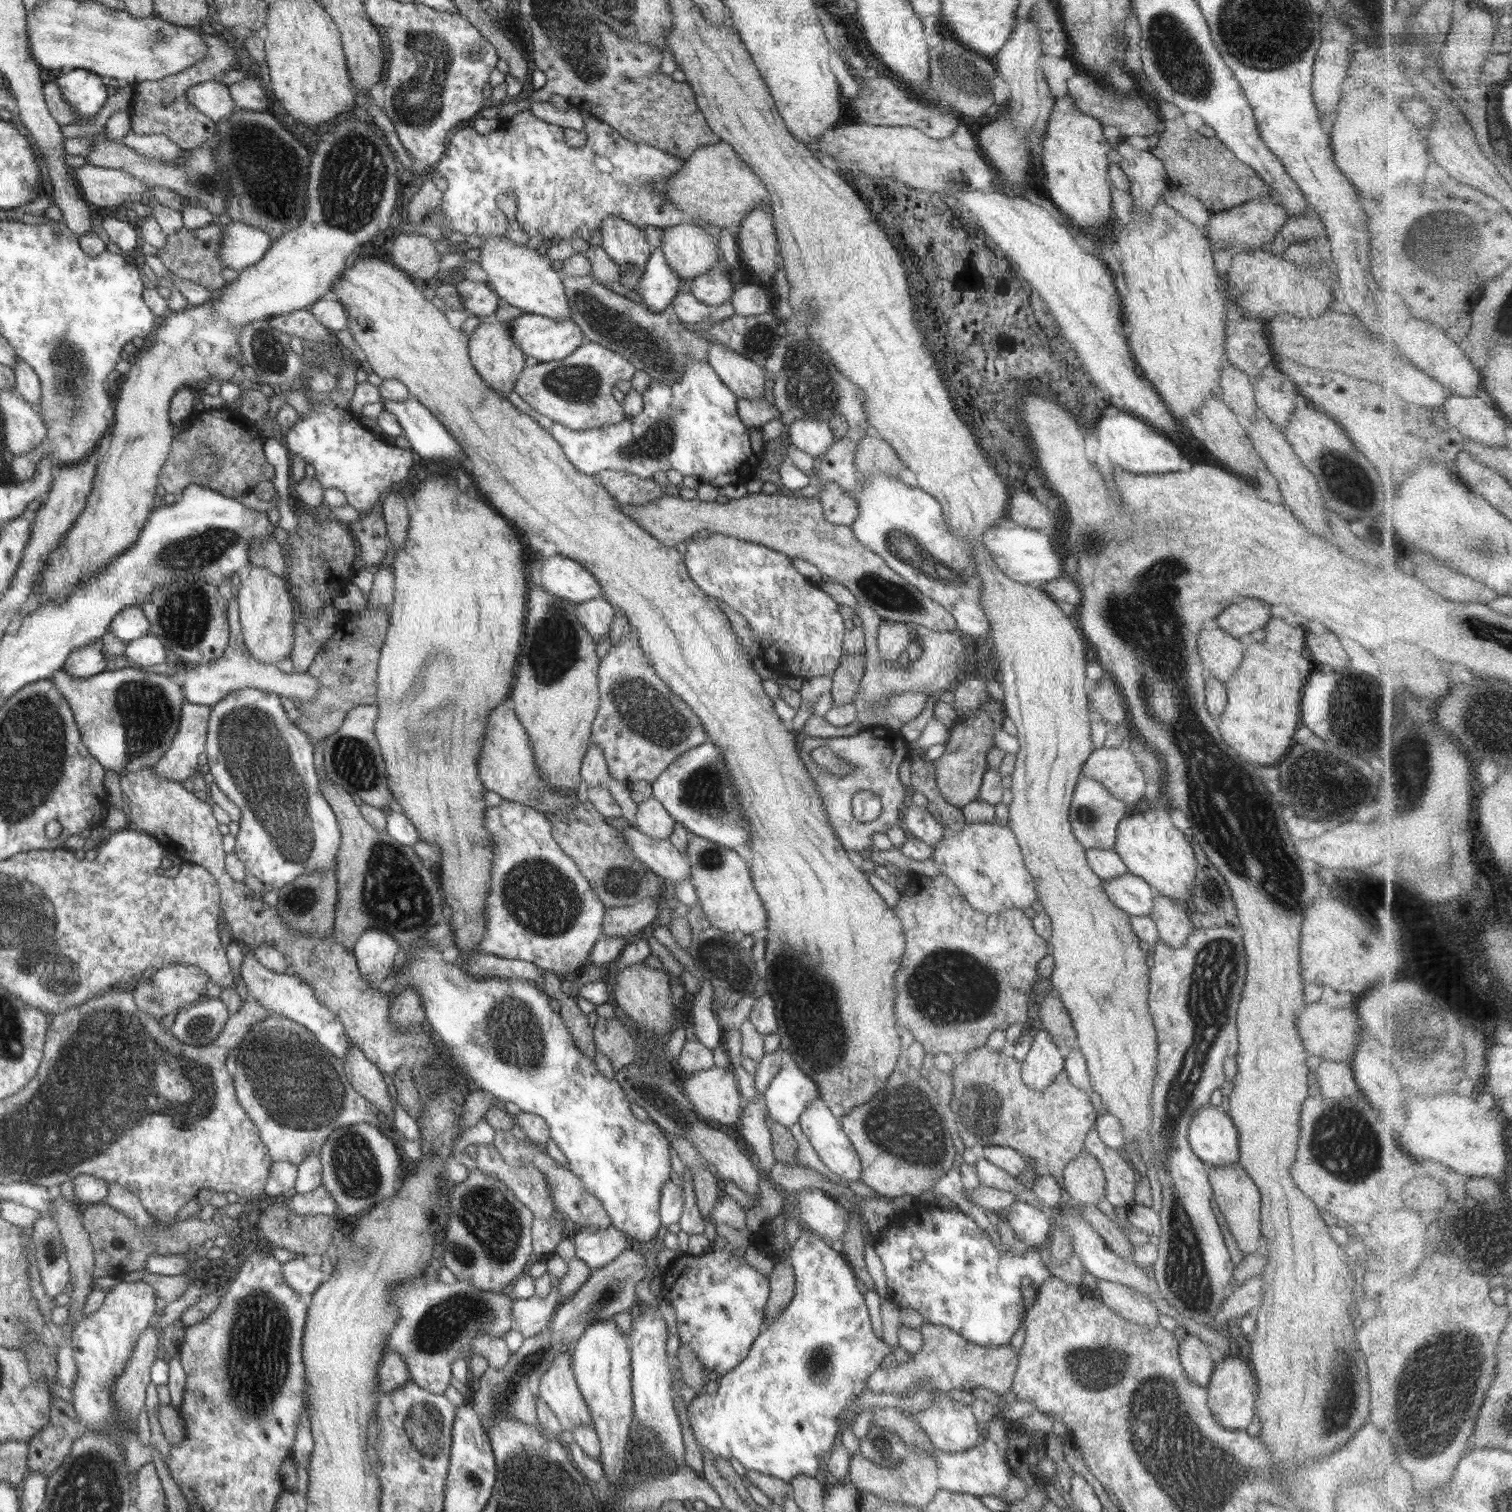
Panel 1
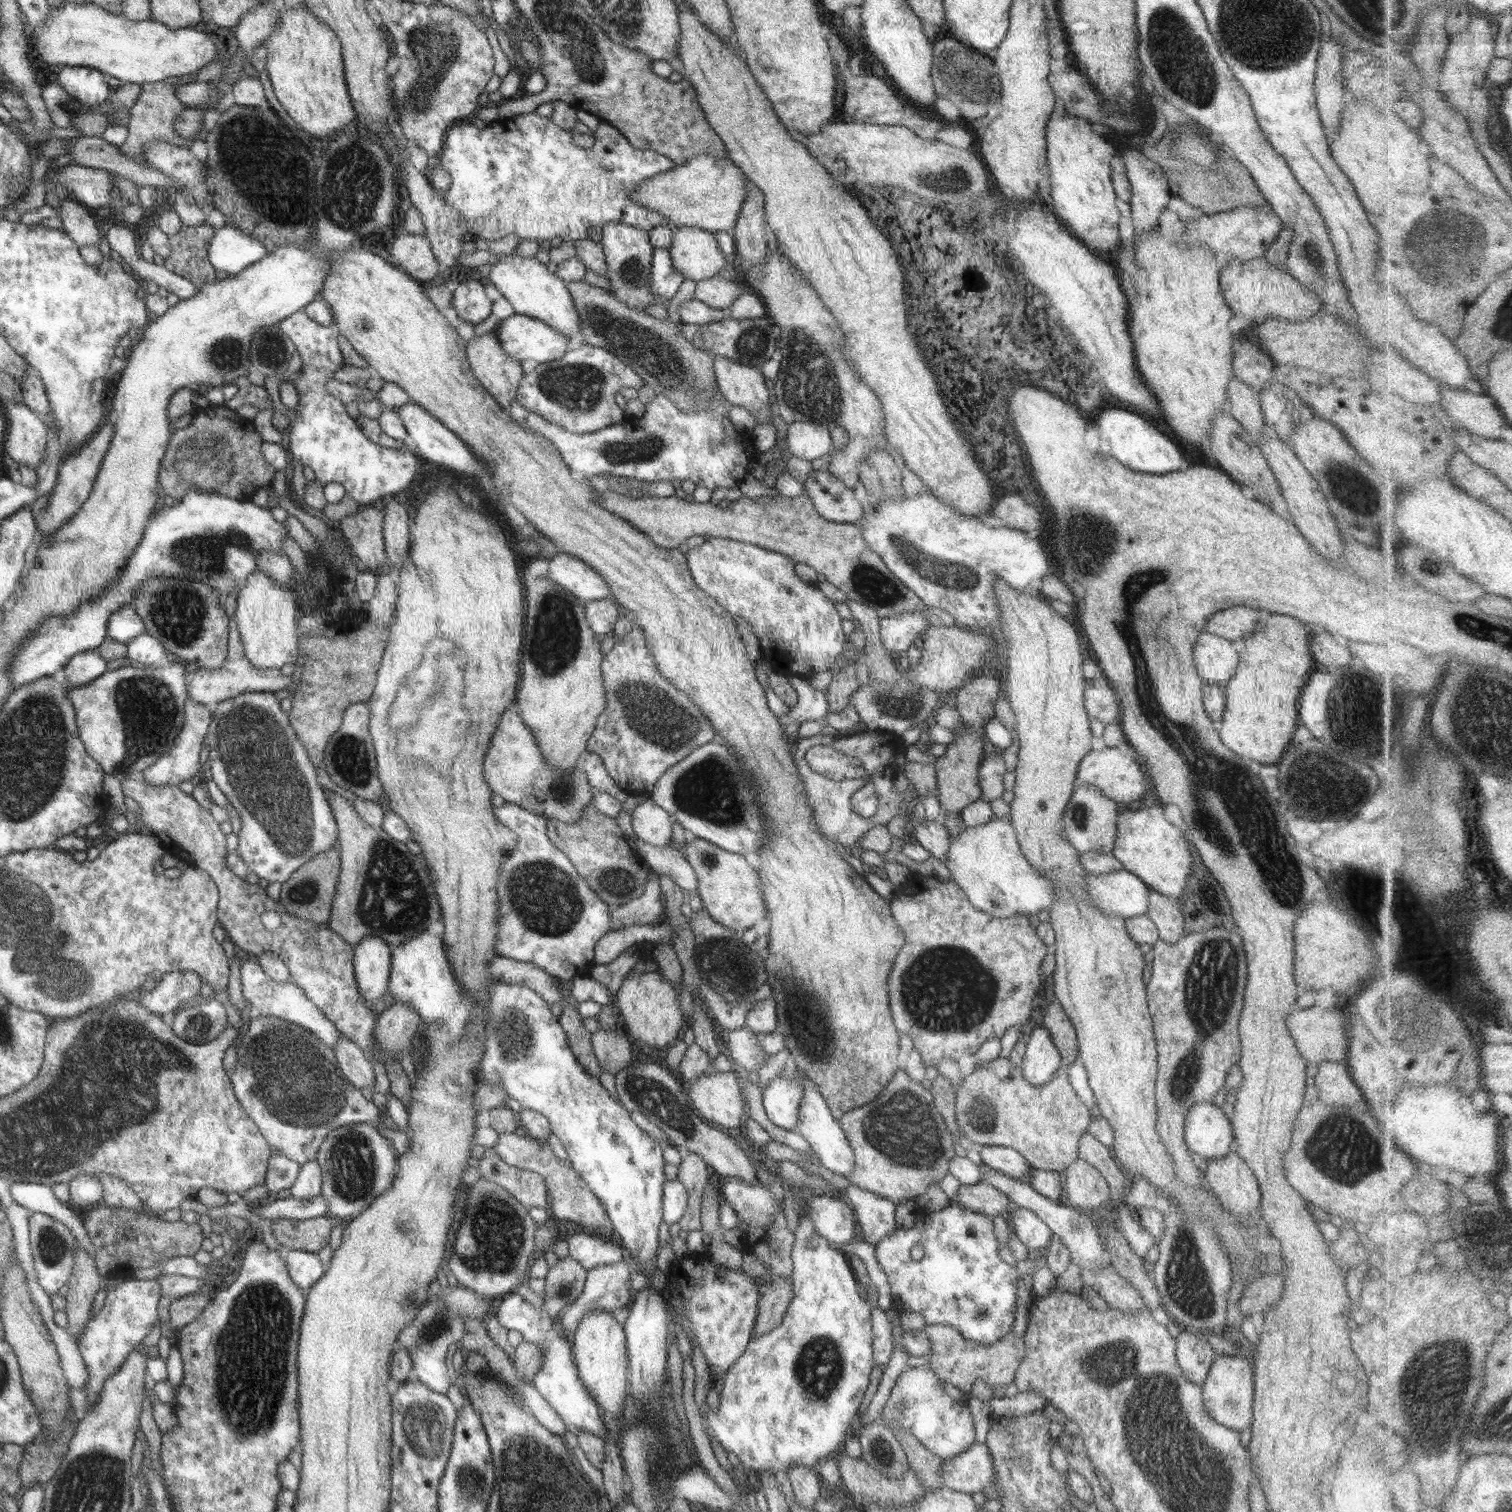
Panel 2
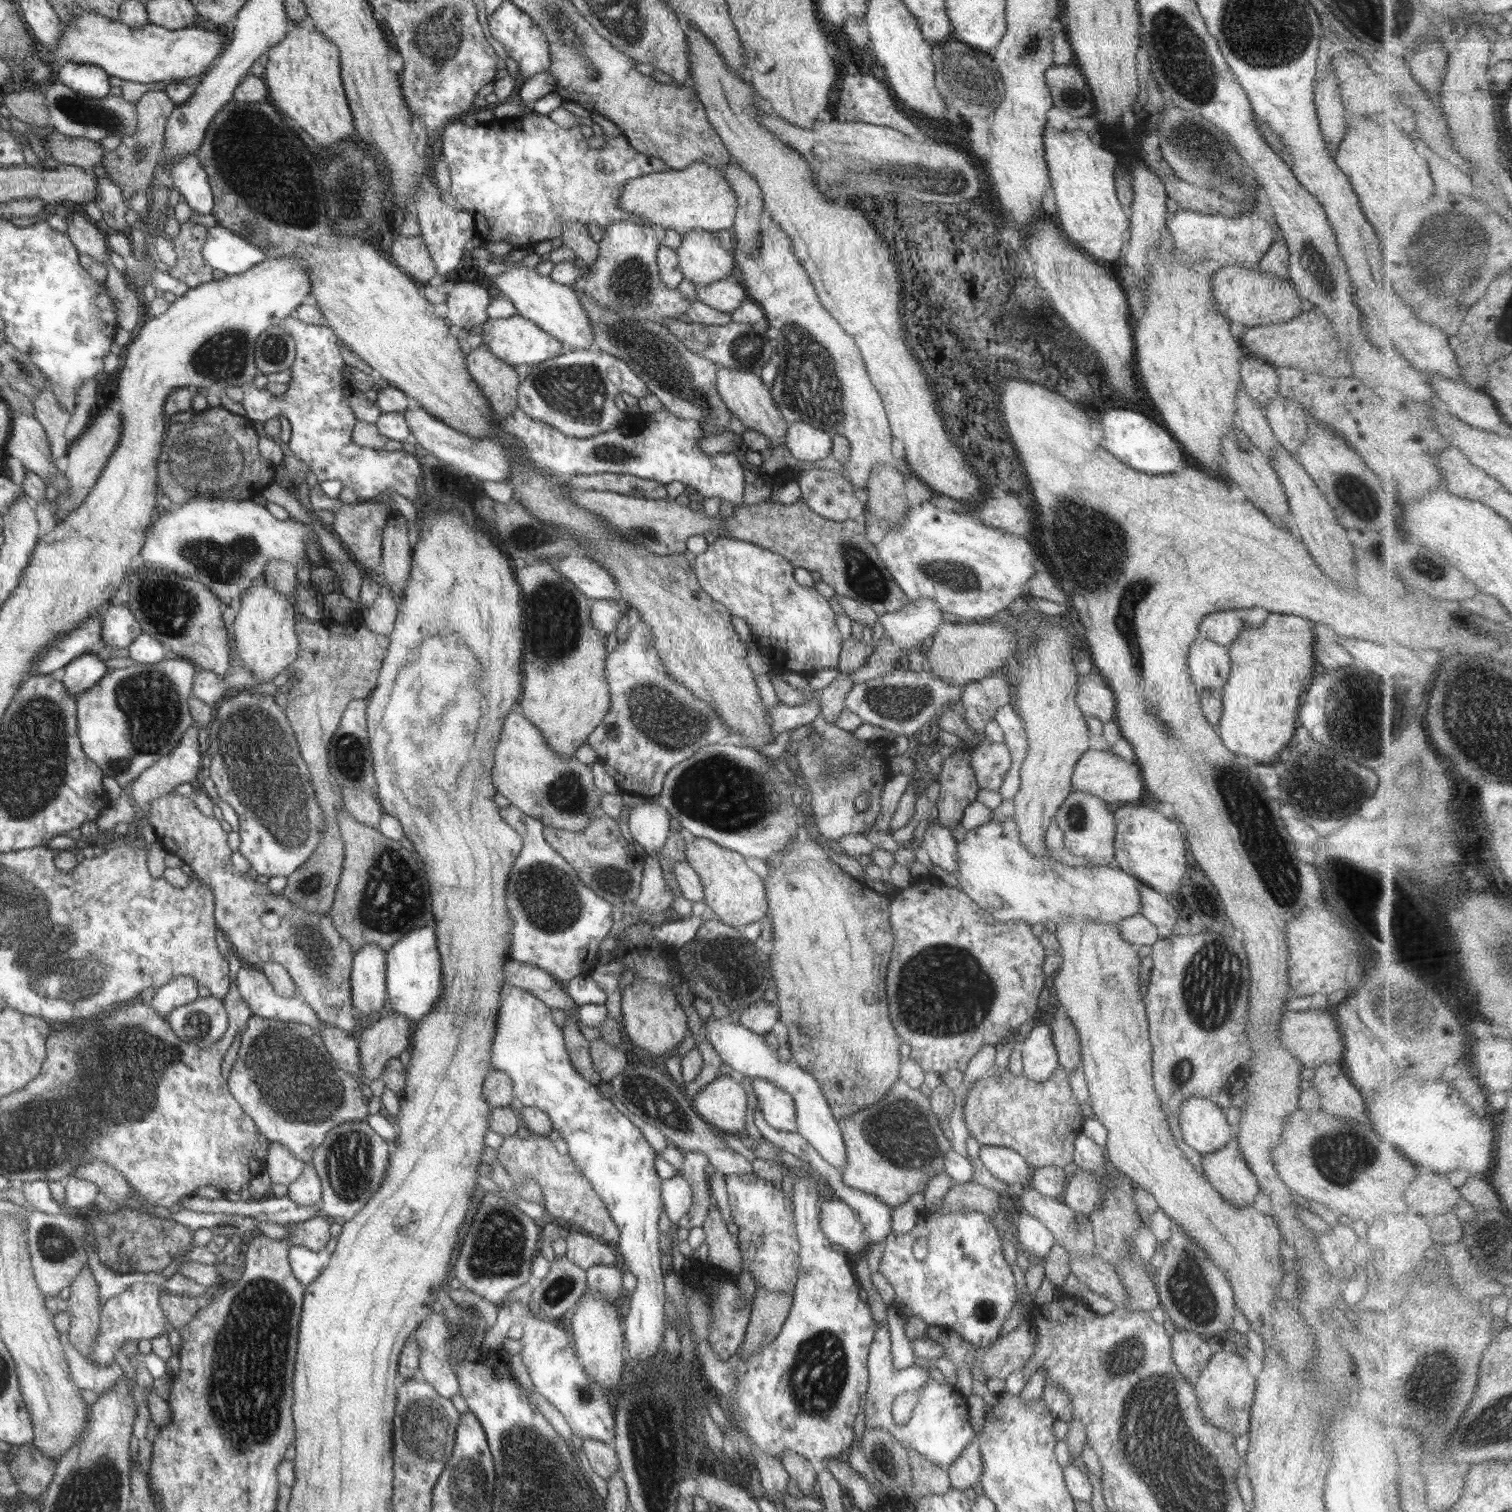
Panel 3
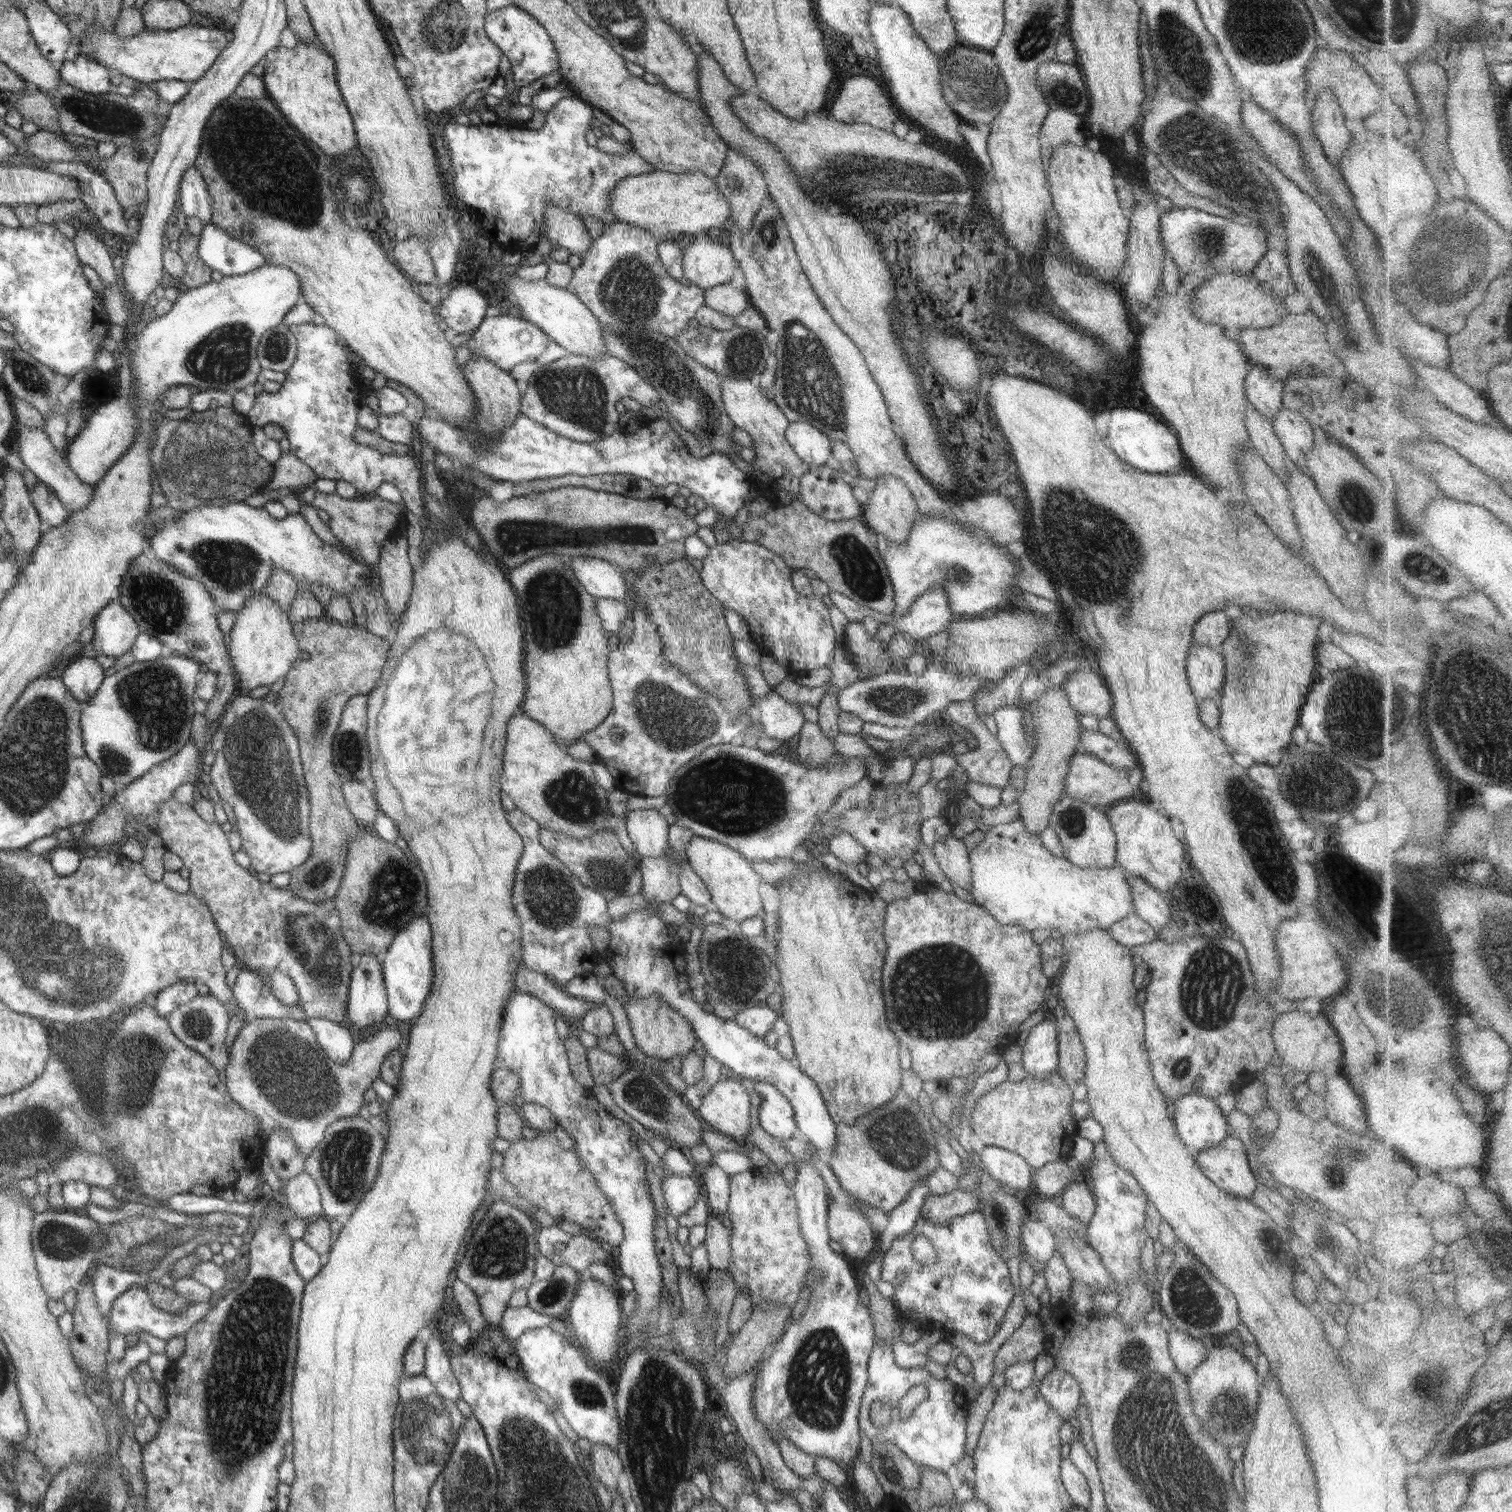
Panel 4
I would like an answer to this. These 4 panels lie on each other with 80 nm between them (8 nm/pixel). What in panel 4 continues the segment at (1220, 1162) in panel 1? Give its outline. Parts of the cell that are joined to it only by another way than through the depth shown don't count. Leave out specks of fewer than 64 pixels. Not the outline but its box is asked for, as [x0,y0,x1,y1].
[1173,1093,1229,1152]

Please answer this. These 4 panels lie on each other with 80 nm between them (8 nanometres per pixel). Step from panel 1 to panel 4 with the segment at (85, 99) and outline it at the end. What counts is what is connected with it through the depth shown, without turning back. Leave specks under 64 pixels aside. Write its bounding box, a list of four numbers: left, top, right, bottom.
[58,55,110,94]

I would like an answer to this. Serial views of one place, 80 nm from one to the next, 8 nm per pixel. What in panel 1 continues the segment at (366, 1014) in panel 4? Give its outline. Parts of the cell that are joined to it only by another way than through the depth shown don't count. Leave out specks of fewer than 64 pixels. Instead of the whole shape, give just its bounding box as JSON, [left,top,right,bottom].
[352,930,400,990]

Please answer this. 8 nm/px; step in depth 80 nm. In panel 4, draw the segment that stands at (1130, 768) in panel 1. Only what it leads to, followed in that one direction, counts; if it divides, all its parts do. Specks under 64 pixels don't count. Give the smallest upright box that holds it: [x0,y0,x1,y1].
[1063,753,1139,805]

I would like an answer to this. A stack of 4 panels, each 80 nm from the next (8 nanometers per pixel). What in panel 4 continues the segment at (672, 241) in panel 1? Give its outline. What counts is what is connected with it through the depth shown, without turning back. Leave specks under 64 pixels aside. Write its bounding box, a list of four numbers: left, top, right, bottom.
[683,232,738,288]

